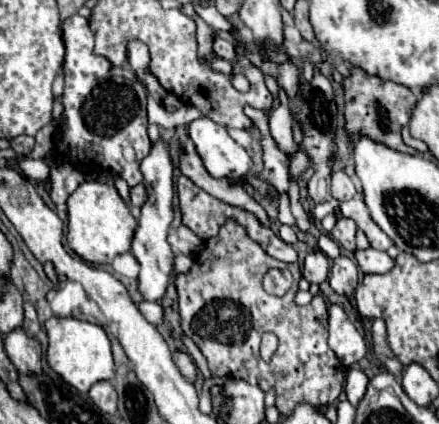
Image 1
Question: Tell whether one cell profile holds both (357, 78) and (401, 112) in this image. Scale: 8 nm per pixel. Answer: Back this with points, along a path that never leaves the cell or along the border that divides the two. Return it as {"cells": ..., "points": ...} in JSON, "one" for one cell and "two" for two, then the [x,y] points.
{"cells":"one","points":[[376,92]]}

